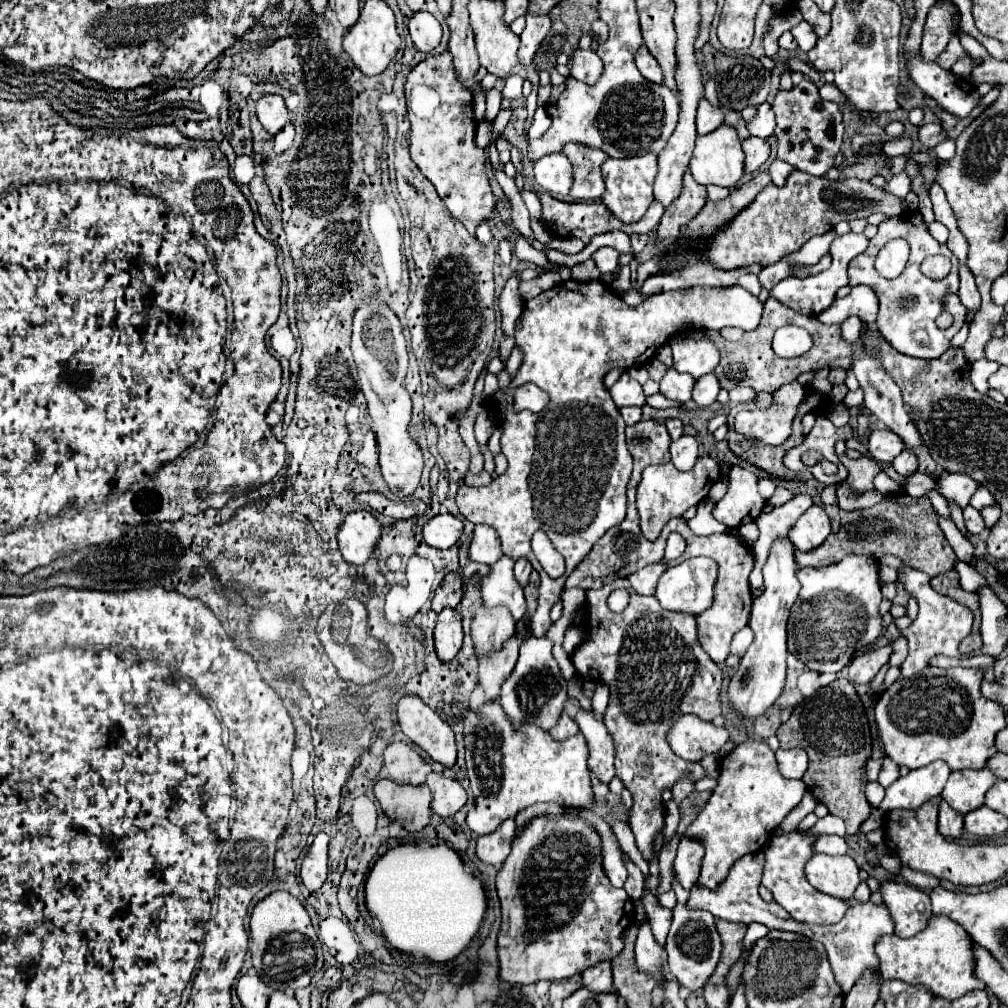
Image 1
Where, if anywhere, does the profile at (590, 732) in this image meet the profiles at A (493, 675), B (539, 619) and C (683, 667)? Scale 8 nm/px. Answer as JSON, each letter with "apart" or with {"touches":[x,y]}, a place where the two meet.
{"A":"apart","B":"apart","C":{"touches":[613,743]}}

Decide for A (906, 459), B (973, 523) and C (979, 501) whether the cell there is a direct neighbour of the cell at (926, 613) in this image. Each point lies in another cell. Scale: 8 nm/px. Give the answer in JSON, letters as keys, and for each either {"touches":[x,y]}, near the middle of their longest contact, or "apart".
{"A":"apart","B":"apart","C":"apart"}

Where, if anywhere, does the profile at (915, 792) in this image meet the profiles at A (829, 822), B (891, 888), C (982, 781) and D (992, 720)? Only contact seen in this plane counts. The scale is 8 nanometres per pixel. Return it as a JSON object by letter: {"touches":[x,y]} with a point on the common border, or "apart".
{"A":"apart","B":"apart","C":{"touches":[945,783]},"D":{"touches":[934,761]}}

